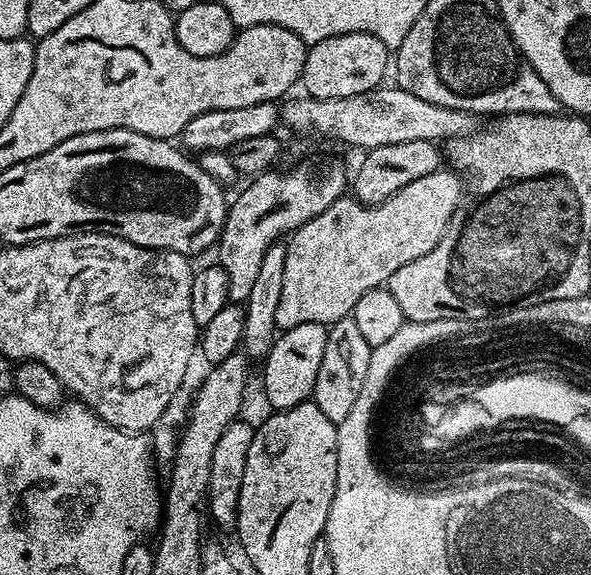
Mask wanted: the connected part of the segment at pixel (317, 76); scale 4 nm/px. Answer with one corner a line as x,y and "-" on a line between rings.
351,32
350,34
331,36
327,40
319,40
306,49
300,85
305,86
304,93
310,98
339,100
343,96
359,96
368,90
378,89
386,81
385,73
388,70
390,73
391,51
383,44
383,40
379,40
379,36
371,36
363,32

